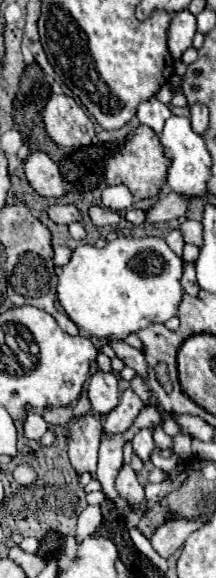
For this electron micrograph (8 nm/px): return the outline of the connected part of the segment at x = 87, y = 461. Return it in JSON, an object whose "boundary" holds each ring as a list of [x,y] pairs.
{"boundary":[[[84,415],[72,423],[68,457],[78,475],[96,471],[100,433],[102,433],[102,419],[98,415]]]}

